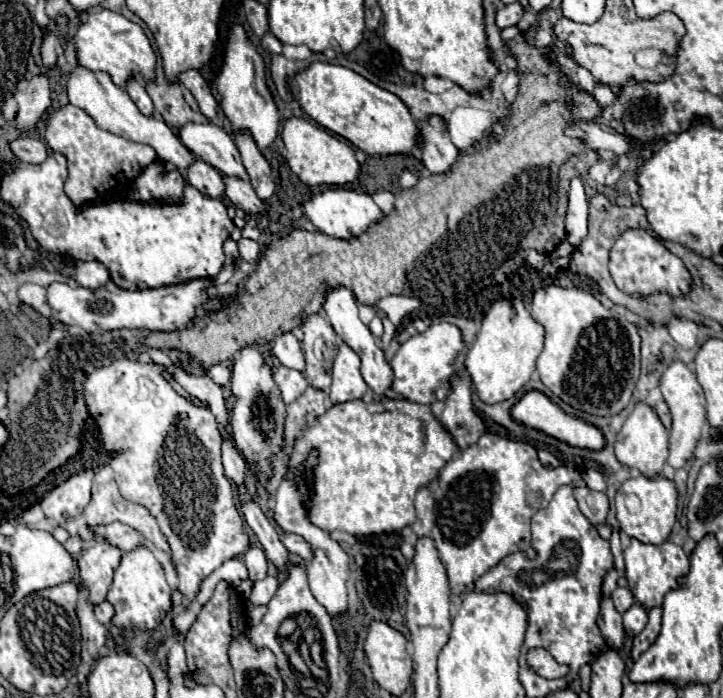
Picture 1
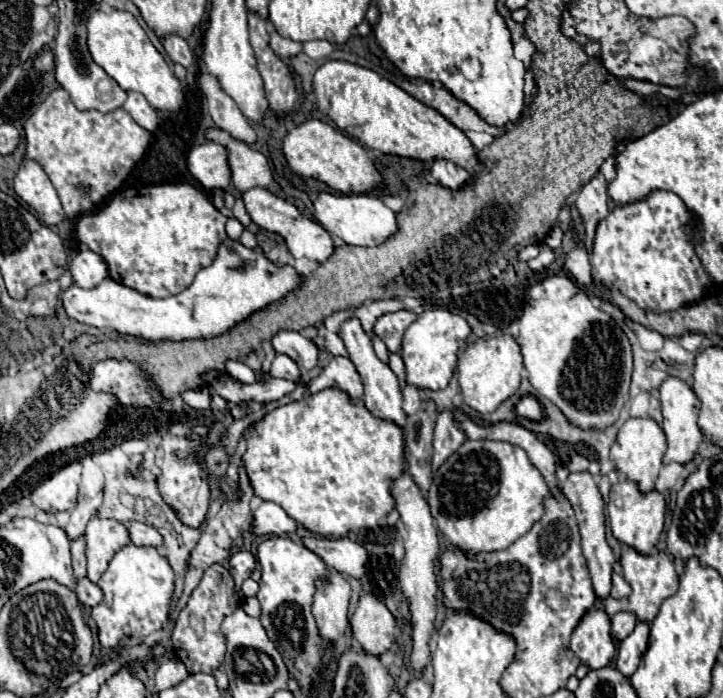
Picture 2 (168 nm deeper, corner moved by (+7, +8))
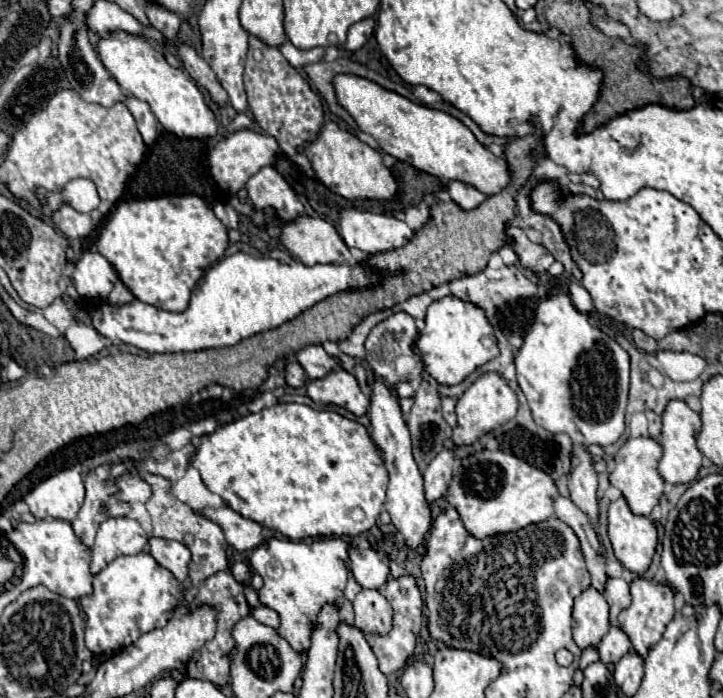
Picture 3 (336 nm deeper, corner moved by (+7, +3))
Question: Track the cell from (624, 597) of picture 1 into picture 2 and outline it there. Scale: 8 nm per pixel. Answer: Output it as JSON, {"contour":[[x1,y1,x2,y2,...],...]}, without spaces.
{"contour":[[613,575,613,589,611,589,611,597,613,599,623,599,623,597,627,597,629,595,629,591,631,591,631,587,629,587,629,583,621,577,621,575]]}

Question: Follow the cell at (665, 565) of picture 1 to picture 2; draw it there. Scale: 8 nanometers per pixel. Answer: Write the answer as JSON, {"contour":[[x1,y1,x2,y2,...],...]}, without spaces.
{"contour":[[623,547,619,561,623,567,623,577,631,585,631,595,621,599,625,601,625,611,633,611,637,619,649,623,659,613,661,601,665,597,671,597,679,587,679,575,675,571,673,557,667,551,655,551,651,555,641,555,633,547]]}

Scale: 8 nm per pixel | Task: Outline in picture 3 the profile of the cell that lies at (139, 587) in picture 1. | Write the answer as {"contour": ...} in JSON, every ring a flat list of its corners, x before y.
{"contour":[[149,552,133,556,117,556,93,578,93,592,79,600,87,616,85,644,93,654,113,656,121,648,137,642,141,634,153,628,163,628,173,616,173,608,179,600,181,584,175,576,161,568]]}

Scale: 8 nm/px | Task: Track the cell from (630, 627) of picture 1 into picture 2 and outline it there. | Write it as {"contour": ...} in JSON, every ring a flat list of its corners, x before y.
{"contour":[[619,611,611,617,611,633,621,641,625,639,637,623,637,617,631,611]]}

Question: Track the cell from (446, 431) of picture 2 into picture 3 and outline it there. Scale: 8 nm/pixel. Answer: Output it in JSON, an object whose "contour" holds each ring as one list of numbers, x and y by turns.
{"contour":[[445,448,423,472,423,486,425,486,425,500,431,504,445,496,451,480,453,468,453,450]]}

